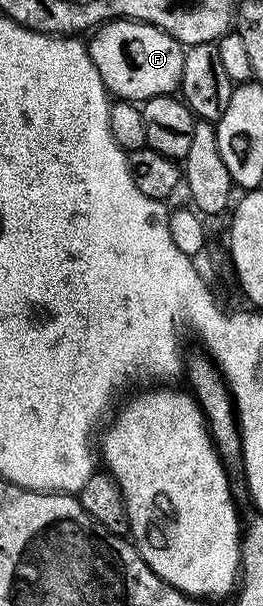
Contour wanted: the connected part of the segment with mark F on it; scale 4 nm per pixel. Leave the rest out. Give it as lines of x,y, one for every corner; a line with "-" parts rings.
113,19
102,24
87,43
87,52
91,54
93,65
97,65
97,73
101,73
101,81
108,92
116,100
127,100
136,105
143,104
149,97
180,90
184,50
184,44
169,37
169,33
160,27
132,19

